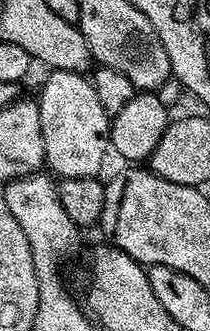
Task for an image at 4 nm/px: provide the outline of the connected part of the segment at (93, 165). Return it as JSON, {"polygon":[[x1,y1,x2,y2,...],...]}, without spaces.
{"polygon":[[51,71,49,75,42,93,36,96,44,134,45,167,58,178,97,177,106,152,108,156,112,118,100,106,93,83,83,73]]}

